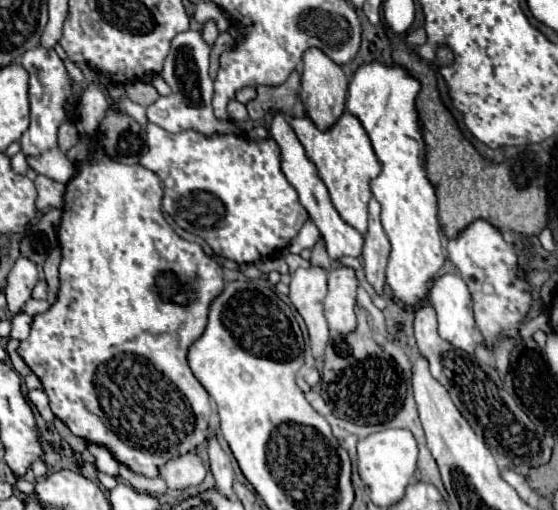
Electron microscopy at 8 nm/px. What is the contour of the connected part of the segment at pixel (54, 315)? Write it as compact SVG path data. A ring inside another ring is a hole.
M94 147L92 151L92 159L88 159L86 163L78 165L78 171L74 175L74 179L66 185L66 197L64 197L64 213L62 215L62 223L58 229L58 239L62 245L62 263L60 263L60 291L58 291L58 299L56 303L46 311L34 317L32 323L32 331L28 335L28 339L20 341L18 353L20 357L26 361L26 365L32 369L32 373L42 381L42 387L46 391L46 395L50 397L50 407L54 411L54 415L64 421L68 425L68 429L76 435L86 439L88 443L96 443L106 447L114 459L126 467L130 467L134 473L156 479L160 475L160 467L164 463L168 463L170 459L184 455L192 449L196 449L198 445L202 445L208 437L208 419L212 415L212 403L210 403L210 395L204 391L204 387L200 385L200 381L194 377L194 373L188 367L186 355L190 345L204 333L206 329L206 319L208 319L208 309L212 305L212 301L222 293L224 289L224 279L222 279L222 267L210 259L200 245L190 243L182 237L178 237L174 233L174 229L166 223L164 215L162 215L162 187L160 187L160 179L156 179L156 175L152 175L152 171L144 171L144 167L140 165L122 165L122 163L112 163L112 159L108 159L108 155L104 155L104 151L100 151L100 147ZM170 271L178 277L179 285L184 285L184 291L177 293L170 299L164 300L160 295L160 288L156 284L156 280L161 272ZM106 389L116 389L122 391L122 397L108 397ZM104 399L110 399L108 409L104 407Z

